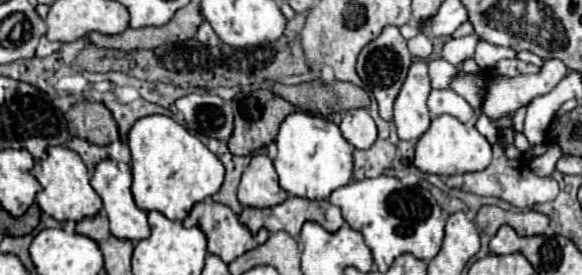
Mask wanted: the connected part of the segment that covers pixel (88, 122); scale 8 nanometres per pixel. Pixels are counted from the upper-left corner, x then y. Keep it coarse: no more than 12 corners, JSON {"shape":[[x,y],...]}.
{"shape":[[101,102],[71,106],[69,134],[103,146],[119,138]]}

